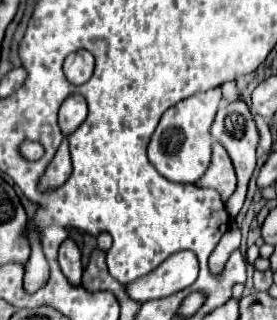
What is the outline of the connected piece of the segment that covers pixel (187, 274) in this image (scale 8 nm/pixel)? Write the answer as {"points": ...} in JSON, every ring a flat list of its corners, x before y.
{"points":[[180,251,170,255,170,259,166,259,160,267,156,267,142,279,136,279,124,287,130,299,144,303,150,299,168,297,172,293,190,287,196,281,196,275,198,275,196,255,192,255,192,251]]}

